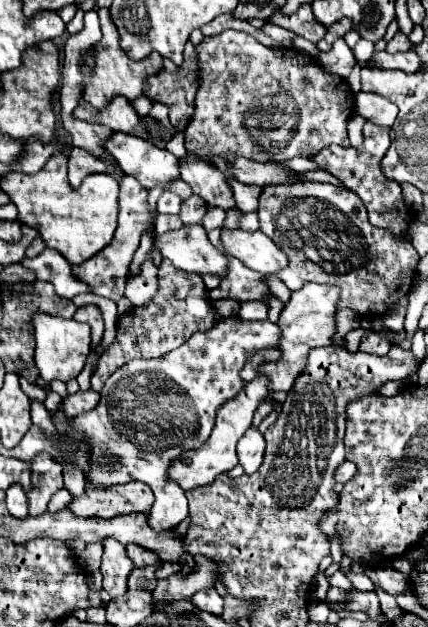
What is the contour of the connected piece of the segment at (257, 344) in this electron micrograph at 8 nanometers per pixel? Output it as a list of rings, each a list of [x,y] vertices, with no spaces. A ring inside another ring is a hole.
[[[235,315],[215,321],[209,331],[193,333],[189,341],[159,359],[135,359],[119,367],[105,381],[105,387],[99,393],[99,405],[91,413],[81,413],[79,417],[67,419],[67,427],[79,431],[91,445],[91,469],[85,473],[85,477],[93,485],[105,487],[123,485],[127,481],[147,483],[155,493],[155,503],[151,509],[151,527],[155,531],[177,527],[187,517],[187,497],[185,491],[179,489],[179,485],[167,477],[171,461],[175,461],[179,453],[187,449],[197,449],[209,439],[215,423],[215,409],[223,401],[237,395],[244,386],[238,371],[245,365],[245,357],[271,347],[279,347],[279,325],[271,321],[245,321]]]

